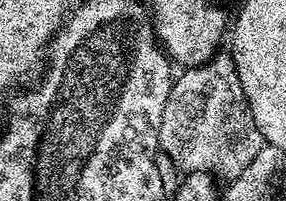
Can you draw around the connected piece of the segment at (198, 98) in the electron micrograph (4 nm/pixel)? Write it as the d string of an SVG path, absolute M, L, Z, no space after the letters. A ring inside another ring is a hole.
M220 51L208 63L189 66L181 73L183 74L179 78L177 76L173 80L164 107L162 131L158 135L161 154L164 157L166 155L183 174L209 173L219 180L224 179L223 182L226 183L234 181L266 145L266 140L262 138L255 120L252 119L234 57L229 52Z

